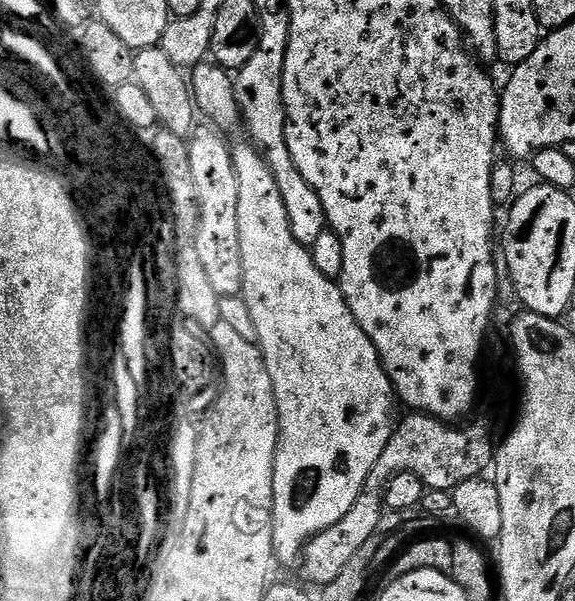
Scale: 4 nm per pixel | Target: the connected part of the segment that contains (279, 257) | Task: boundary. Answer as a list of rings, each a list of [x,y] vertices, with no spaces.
[[[252,144],[232,146],[233,166],[237,172],[237,182],[239,183],[239,207],[237,208],[237,218],[239,219],[239,247],[241,248],[241,258],[243,259],[243,283],[241,284],[240,296],[246,301],[251,319],[254,320],[255,328],[258,332],[257,345],[260,356],[265,362],[267,371],[271,375],[271,383],[275,391],[277,400],[277,420],[279,428],[277,431],[277,454],[273,464],[273,556],[278,562],[285,565],[296,566],[303,553],[303,546],[310,537],[316,533],[322,533],[325,529],[330,529],[359,499],[375,463],[379,463],[379,455],[387,447],[395,428],[395,416],[393,417],[393,401],[395,402],[395,390],[393,380],[385,372],[385,364],[381,362],[381,356],[377,353],[377,348],[371,343],[371,339],[359,327],[347,299],[341,293],[341,286],[336,280],[323,275],[319,267],[315,267],[312,252],[306,246],[301,245],[291,235],[291,223],[287,215],[287,207],[283,207],[283,195],[279,195],[279,183],[275,183],[275,175],[269,170],[269,165],[265,158]]]

